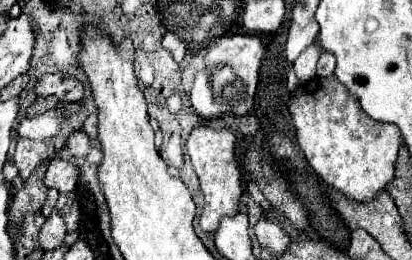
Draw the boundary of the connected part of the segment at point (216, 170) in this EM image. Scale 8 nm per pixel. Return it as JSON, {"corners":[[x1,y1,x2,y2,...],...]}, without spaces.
{"corners":[[195,128,187,140,187,152,193,162,193,170,199,176,201,192,205,196,205,208,199,218,199,226,205,232,215,232,219,228,221,218,235,216,239,212,239,202,243,194,241,172,235,158,235,136,229,130,211,130,211,128]]}

